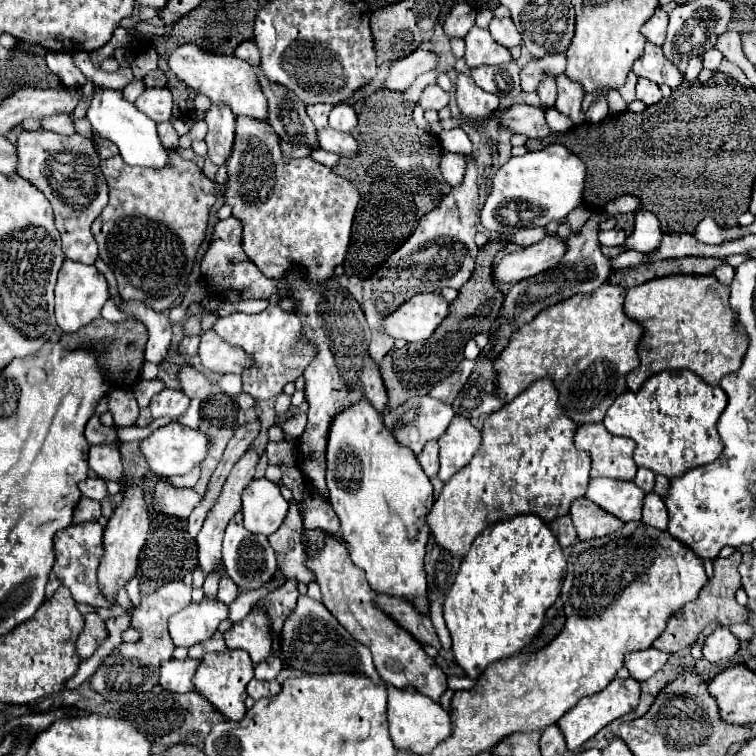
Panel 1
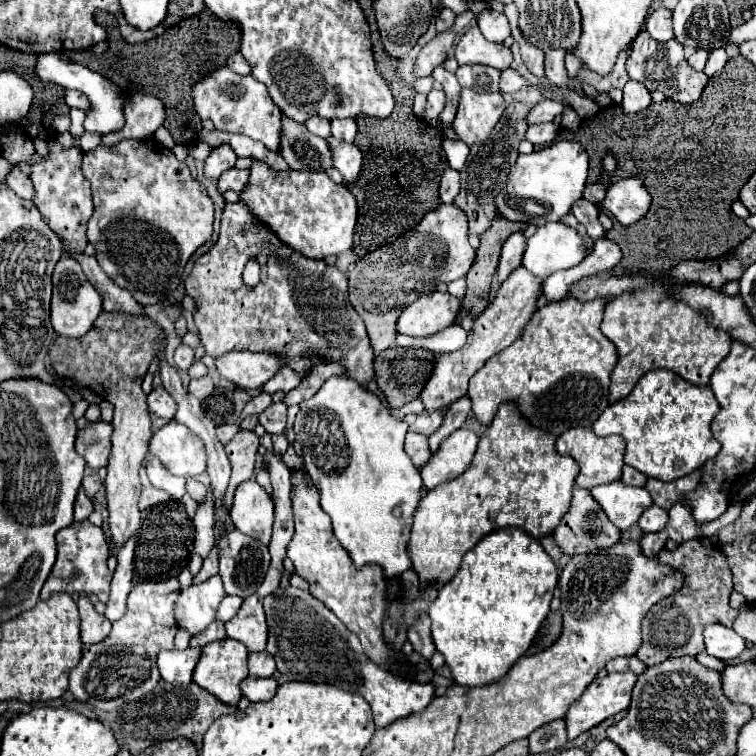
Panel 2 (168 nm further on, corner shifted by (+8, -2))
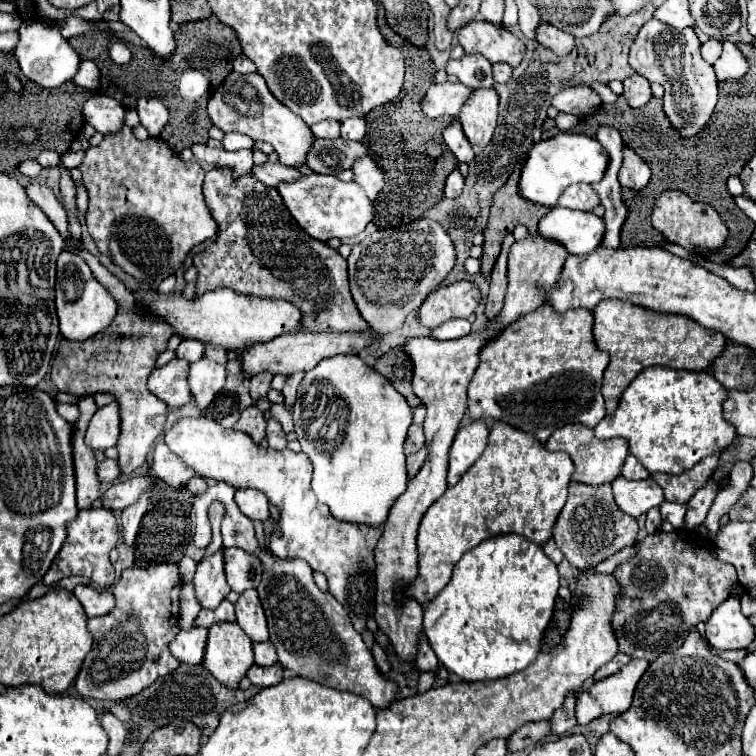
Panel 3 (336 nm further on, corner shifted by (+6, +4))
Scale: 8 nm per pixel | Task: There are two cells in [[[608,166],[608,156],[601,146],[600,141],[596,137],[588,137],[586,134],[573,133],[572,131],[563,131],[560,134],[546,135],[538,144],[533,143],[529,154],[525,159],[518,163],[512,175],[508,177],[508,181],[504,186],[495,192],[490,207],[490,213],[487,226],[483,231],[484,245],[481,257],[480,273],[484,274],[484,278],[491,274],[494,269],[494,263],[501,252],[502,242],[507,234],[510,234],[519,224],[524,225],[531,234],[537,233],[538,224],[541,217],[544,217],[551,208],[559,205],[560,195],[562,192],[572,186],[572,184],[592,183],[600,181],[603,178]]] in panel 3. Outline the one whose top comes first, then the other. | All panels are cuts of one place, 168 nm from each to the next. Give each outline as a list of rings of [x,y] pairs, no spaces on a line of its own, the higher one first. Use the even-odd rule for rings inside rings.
[[[563,131],[555,136],[546,135],[538,144],[533,143],[529,154],[525,157],[517,184],[517,195],[520,195],[521,199],[528,200],[528,203],[541,207],[555,208],[559,205],[560,195],[568,186],[578,183],[592,185],[592,183],[600,181],[607,170],[607,166],[608,156],[596,137],[588,137],[586,134],[573,133],[572,131]]]
[[[525,159],[518,163],[512,175],[508,177],[508,181],[505,182],[504,186],[495,192],[492,199],[492,205],[490,207],[490,213],[487,221],[487,226],[483,231],[484,245],[483,254],[481,257],[481,270],[480,273],[484,274],[484,278],[491,274],[494,269],[494,263],[501,252],[502,242],[507,234],[510,234],[516,226],[519,224],[524,225],[531,234],[537,233],[538,224],[541,217],[544,217],[551,208],[541,207],[539,205],[528,203],[528,200],[521,199],[520,195],[517,195],[517,184],[520,179],[522,165]]]

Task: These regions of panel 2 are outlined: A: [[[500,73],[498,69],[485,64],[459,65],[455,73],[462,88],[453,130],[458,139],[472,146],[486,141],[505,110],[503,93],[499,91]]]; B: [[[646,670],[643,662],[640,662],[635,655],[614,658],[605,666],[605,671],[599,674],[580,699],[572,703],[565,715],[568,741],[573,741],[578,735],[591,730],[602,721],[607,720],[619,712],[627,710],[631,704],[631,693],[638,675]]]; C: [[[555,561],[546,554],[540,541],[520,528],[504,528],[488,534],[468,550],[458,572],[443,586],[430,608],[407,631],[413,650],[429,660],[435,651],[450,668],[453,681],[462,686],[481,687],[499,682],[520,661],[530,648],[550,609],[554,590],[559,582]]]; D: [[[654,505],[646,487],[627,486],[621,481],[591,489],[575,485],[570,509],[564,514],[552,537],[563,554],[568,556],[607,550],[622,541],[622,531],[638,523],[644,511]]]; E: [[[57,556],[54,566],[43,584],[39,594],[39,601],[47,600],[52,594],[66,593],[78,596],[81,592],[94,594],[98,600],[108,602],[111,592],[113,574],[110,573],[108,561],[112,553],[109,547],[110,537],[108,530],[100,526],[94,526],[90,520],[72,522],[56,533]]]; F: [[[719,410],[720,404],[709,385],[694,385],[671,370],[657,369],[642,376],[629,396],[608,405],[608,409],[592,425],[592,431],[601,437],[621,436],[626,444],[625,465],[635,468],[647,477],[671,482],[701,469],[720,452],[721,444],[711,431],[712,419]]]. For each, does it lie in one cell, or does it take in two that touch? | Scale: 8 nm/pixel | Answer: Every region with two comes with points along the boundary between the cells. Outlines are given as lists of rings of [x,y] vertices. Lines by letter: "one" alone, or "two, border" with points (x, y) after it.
A: two, border (462, 89), (468, 87), (478, 92), (499, 91)
B: two, border (604, 672), (629, 670), (637, 675)
C: two, border (425, 617), (430, 620), (430, 637), (436, 650)
D: two, border (590, 489), (589, 491), (594, 500), (621, 531)
E: one
F: one

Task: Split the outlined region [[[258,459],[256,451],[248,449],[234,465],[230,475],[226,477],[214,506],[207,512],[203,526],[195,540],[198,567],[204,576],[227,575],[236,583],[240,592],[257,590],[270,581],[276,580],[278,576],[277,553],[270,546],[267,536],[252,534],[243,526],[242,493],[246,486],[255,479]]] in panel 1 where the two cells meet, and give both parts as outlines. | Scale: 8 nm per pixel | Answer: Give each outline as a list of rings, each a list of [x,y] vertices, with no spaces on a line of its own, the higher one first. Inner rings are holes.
[[[248,449],[248,451],[243,454],[242,458],[240,458],[236,465],[234,465],[234,468],[232,468],[230,475],[226,477],[222,491],[220,491],[220,495],[216,498],[214,506],[207,512],[203,526],[195,540],[195,544],[197,545],[198,567],[202,573],[204,573],[205,577],[212,576],[213,574],[218,574],[221,577],[225,575],[222,562],[225,531],[232,517],[235,516],[238,511],[241,511],[242,493],[244,493],[246,486],[255,479],[254,474],[258,459],[259,456],[253,449]]]
[[[238,511],[227,524],[222,548],[222,562],[225,575],[236,583],[240,592],[257,590],[270,581],[276,580],[278,576],[277,553],[270,546],[267,536],[252,534],[243,526],[241,511]]]

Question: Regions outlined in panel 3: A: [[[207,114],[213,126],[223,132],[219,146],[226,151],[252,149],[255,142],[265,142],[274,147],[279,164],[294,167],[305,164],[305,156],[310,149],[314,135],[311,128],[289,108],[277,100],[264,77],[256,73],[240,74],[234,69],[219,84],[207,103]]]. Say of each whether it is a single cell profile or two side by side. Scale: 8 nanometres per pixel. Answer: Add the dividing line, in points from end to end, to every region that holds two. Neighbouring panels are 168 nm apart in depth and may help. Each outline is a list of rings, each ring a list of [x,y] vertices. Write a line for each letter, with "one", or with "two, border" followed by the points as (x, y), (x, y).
A: two, border (223, 133), (242, 133), (254, 142)

